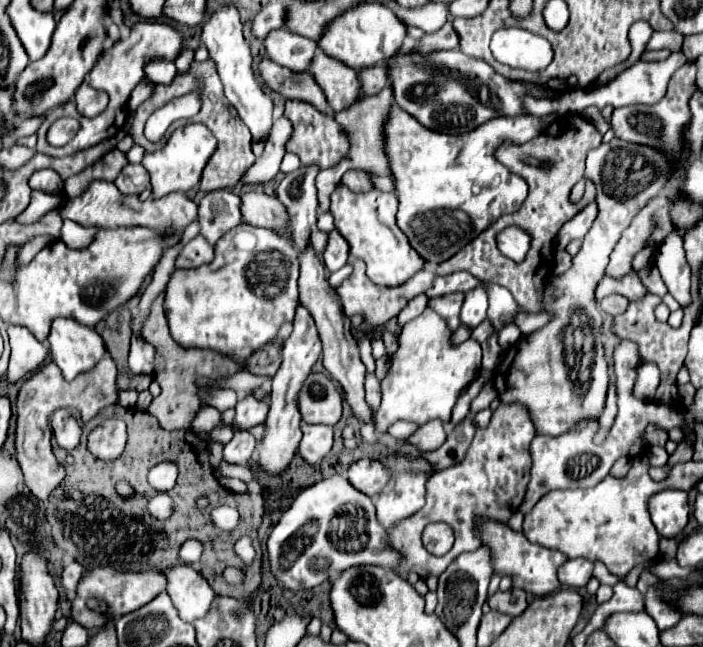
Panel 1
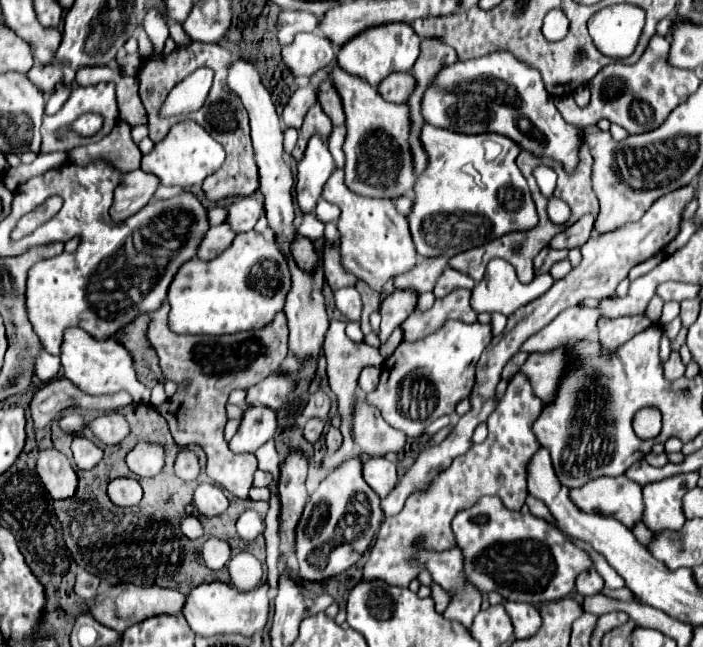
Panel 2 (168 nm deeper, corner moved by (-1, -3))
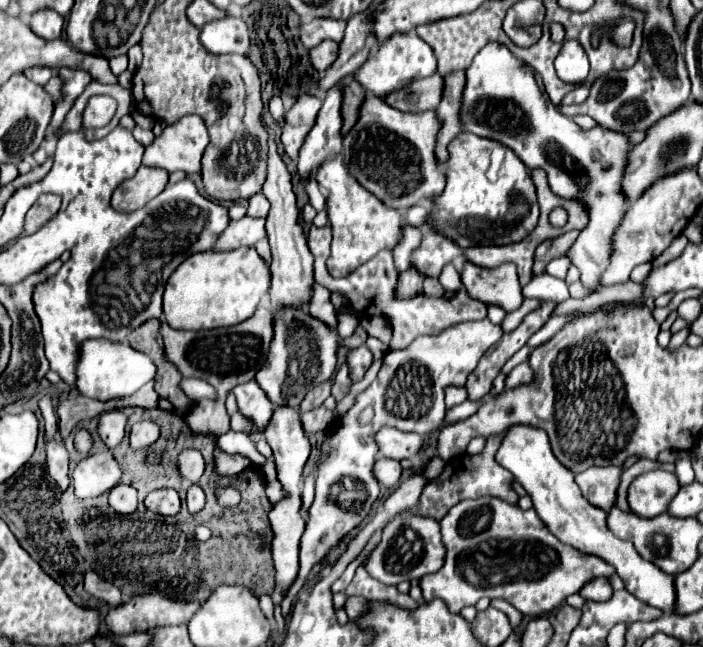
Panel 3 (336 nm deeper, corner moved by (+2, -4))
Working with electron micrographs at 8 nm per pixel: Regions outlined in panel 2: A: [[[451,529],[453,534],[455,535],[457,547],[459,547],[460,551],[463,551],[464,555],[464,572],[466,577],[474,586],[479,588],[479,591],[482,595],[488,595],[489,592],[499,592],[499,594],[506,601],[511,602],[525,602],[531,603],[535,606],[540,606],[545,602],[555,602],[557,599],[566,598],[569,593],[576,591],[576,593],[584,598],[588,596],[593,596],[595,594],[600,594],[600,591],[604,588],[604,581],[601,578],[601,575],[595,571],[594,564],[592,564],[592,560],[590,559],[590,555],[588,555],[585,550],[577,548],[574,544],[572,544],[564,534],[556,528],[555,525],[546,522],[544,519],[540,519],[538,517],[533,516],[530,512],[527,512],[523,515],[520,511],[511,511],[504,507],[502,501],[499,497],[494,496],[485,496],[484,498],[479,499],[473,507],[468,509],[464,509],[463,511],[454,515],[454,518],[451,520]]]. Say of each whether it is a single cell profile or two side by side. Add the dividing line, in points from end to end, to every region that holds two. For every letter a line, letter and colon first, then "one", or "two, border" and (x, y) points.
A: two, border (593, 568), (584, 570), (574, 580), (573, 588), (575, 590)

